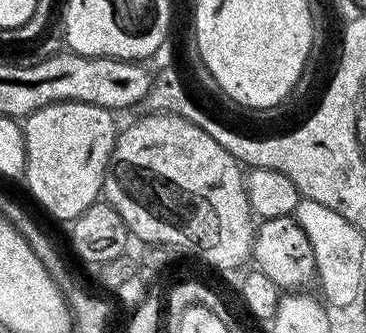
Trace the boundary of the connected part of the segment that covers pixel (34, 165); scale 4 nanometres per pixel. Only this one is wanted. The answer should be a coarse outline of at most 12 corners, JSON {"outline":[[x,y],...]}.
{"outline":[[77,100],[22,124],[32,196],[71,222],[101,199],[118,127]]}

